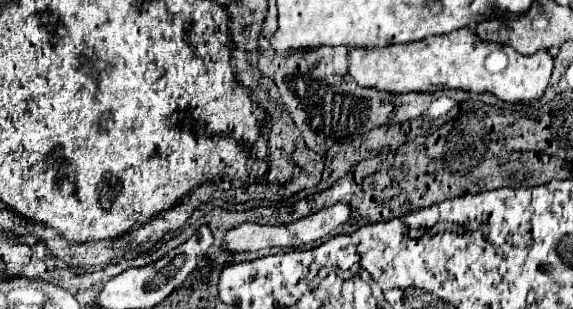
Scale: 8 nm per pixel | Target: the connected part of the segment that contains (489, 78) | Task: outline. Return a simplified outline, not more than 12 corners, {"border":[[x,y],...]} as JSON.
{"border":[[468,27],[348,47],[348,71],[388,93],[462,89],[538,101],[548,51],[520,55]]}

